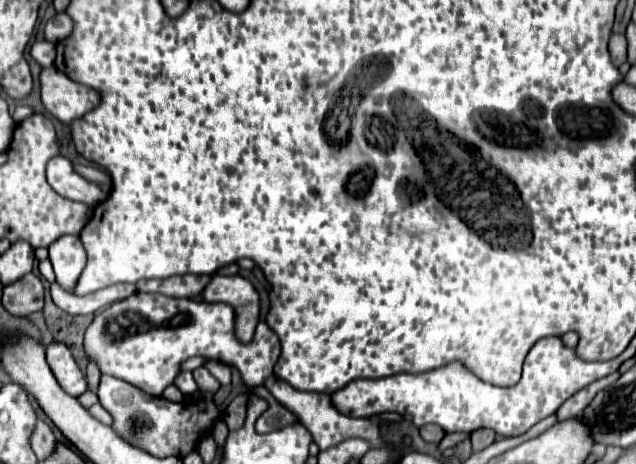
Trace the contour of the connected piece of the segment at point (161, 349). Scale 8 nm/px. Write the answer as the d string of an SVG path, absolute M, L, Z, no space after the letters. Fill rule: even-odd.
M173 275L167 279L143 279L137 283L137 291L129 299L123 299L119 303L113 303L107 307L101 315L95 315L91 325L85 331L83 349L87 355L87 361L97 363L101 375L111 375L123 381L129 381L131 385L143 389L149 395L159 397L167 385L173 383L175 375L179 373L179 365L195 355L213 357L217 361L223 361L227 365L235 365L241 373L241 379L247 381L247 389L253 391L253 387L263 385L273 375L273 361L279 357L279 339L277 335L261 321L255 331L255 339L247 345L239 343L233 335L233 309L225 303L205 303L199 299L173 299L173 297L195 297L203 291L203 287L209 283L211 275Z

